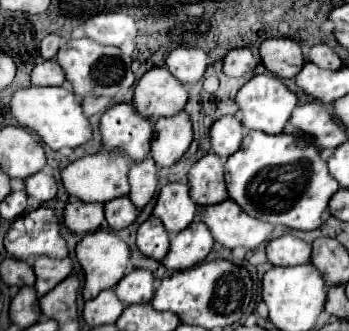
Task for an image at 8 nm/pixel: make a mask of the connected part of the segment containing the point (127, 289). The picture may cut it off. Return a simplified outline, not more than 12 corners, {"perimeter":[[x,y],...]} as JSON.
{"perimeter":[[135,268],[115,286],[125,304],[151,302],[155,276]]}

